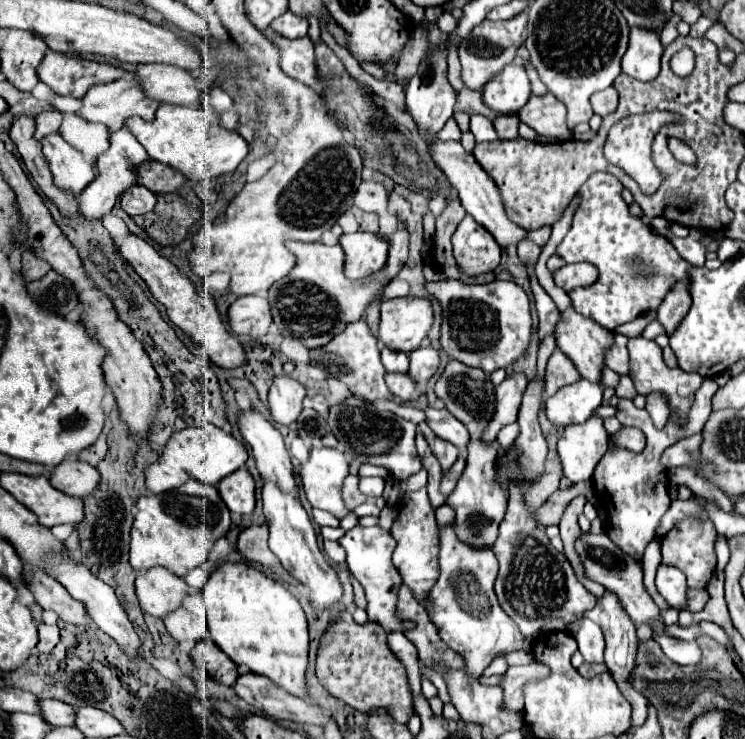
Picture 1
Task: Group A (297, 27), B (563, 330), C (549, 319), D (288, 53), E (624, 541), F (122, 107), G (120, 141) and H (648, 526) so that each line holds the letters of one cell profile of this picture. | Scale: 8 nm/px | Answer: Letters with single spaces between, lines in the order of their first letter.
A
B
C
D
E H
F
G

